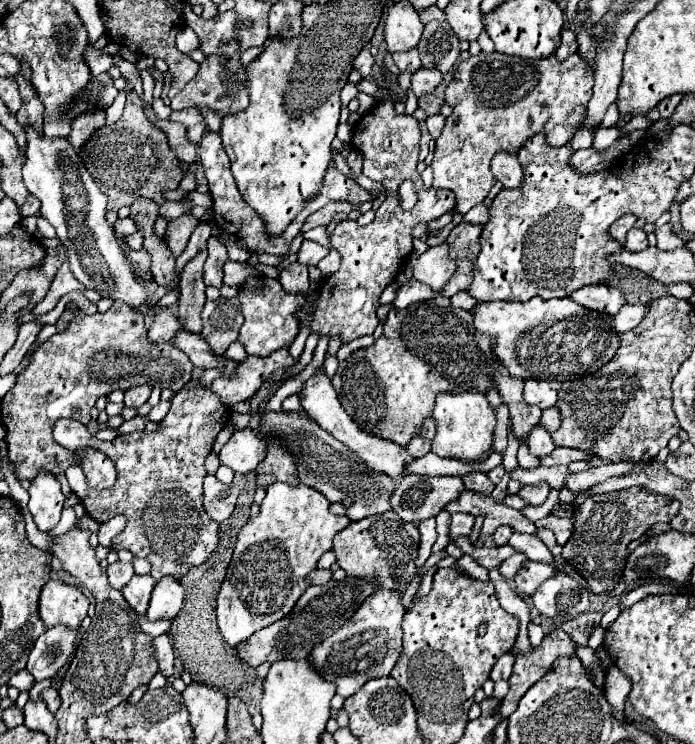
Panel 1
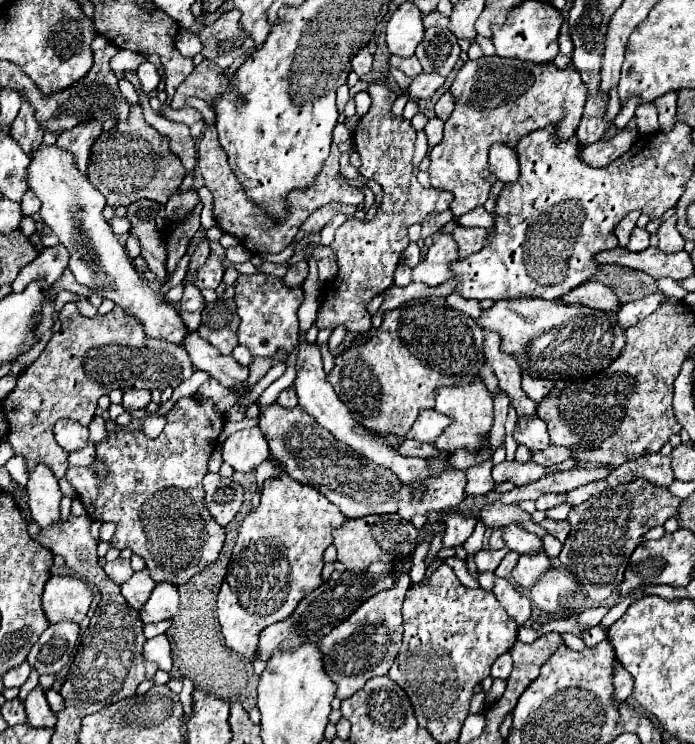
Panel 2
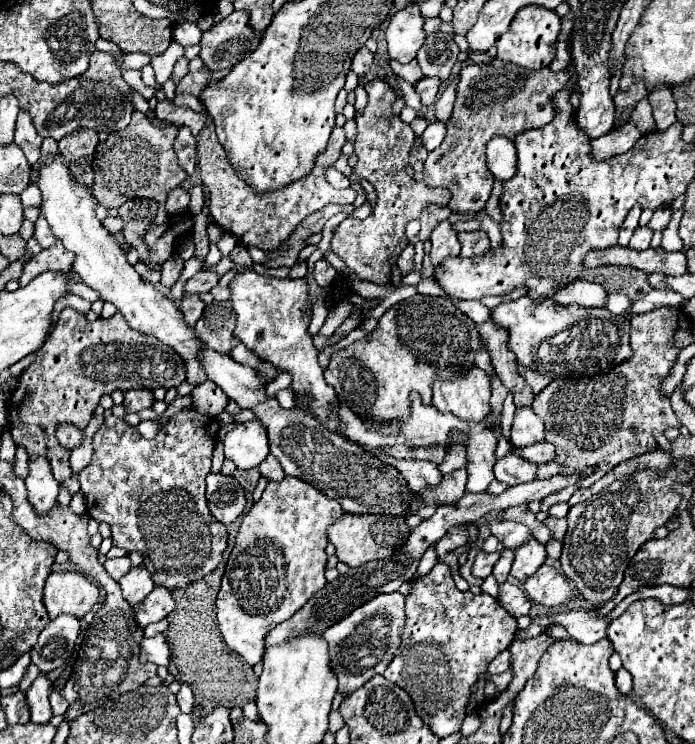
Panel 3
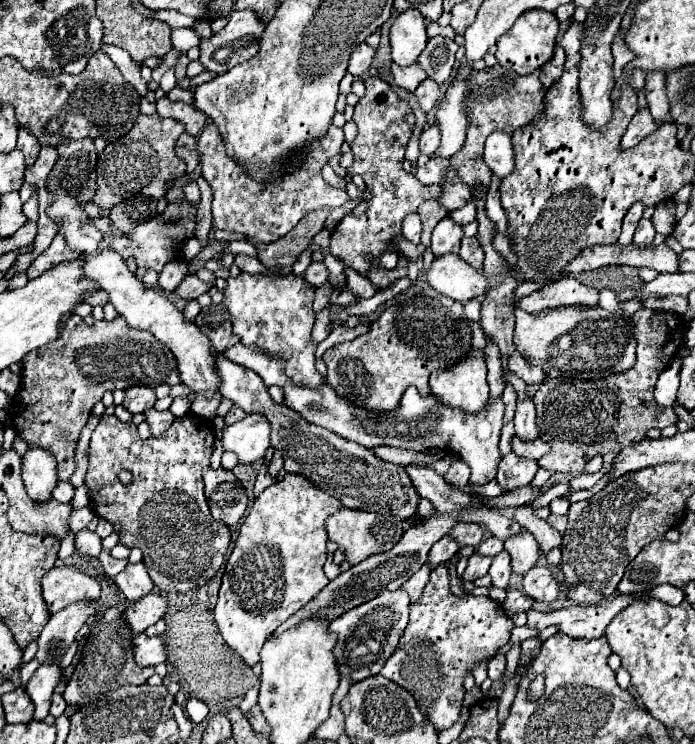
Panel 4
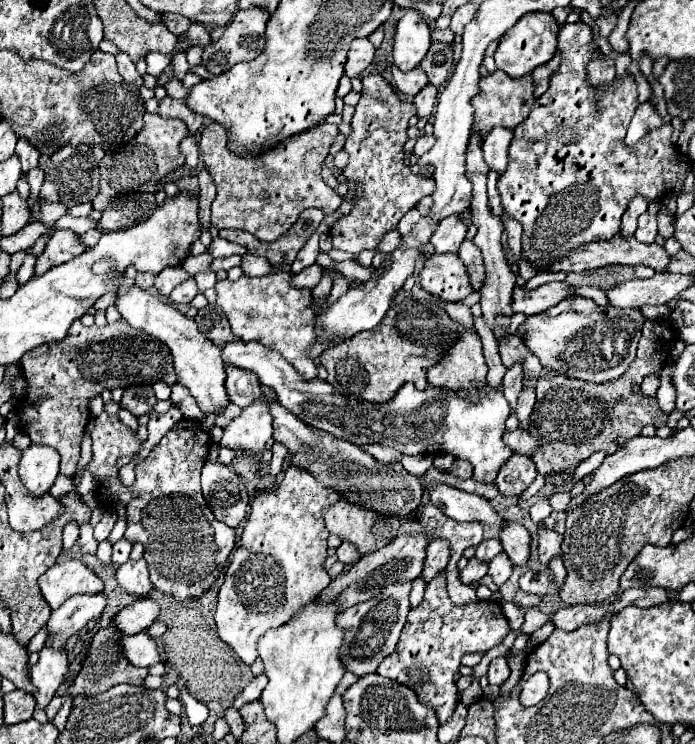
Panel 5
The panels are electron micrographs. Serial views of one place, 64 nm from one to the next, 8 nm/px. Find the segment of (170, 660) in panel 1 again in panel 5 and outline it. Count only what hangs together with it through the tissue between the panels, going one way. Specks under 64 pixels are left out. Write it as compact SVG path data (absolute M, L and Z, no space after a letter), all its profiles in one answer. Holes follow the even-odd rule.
M140 632L136 636L120 638L120 646L122 646L122 652L124 652L126 660L134 666L148 668L148 666L160 662L158 646L146 632Z

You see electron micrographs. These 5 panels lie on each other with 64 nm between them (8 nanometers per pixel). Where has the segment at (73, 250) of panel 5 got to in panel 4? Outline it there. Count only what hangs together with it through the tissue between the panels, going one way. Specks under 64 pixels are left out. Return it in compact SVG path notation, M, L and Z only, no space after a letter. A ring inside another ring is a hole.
M58 232L58 234L54 236L52 244L30 264L30 268L28 268L28 278L38 278L40 274L44 274L46 270L54 268L56 264L74 260L74 258L78 258L78 256L80 256L80 252L72 250L72 248L66 244L64 234Z

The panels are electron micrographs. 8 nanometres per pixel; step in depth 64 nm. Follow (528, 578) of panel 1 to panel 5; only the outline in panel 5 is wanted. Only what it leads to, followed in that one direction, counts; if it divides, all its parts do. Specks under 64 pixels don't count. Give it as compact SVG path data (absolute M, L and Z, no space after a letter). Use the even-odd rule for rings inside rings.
M504 522L500 528L500 542L504 546L504 552L512 560L512 564L522 566L528 562L530 556L530 534L528 530L518 522Z

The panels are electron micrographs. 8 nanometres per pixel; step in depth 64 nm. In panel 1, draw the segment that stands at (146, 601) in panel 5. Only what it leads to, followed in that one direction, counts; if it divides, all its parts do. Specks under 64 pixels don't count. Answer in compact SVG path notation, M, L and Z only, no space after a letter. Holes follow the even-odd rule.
M166 576L154 586L146 618L148 620L160 620L160 618L172 620L182 608L182 600L184 600L184 588L180 586L180 582L172 580L172 576Z

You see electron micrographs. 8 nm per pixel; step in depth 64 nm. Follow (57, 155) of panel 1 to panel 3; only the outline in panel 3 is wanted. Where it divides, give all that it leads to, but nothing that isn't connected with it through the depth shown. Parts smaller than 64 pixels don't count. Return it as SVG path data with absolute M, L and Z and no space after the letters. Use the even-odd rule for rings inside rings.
M62 156L40 168L40 180L36 182L36 186L42 190L42 214L48 220L54 236L64 242L66 250L76 254L72 268L80 274L80 280L90 288L98 290L102 300L112 302L134 330L142 334L152 334L160 342L174 348L186 364L188 384L204 384L208 376L198 360L198 354L204 350L204 342L196 336L194 328L184 322L184 316L178 306L160 290L156 290L154 284L144 282L138 272L128 264L126 254L118 248L118 242L108 230L102 228L102 222L96 218L94 210L98 200L84 184L72 180Z

